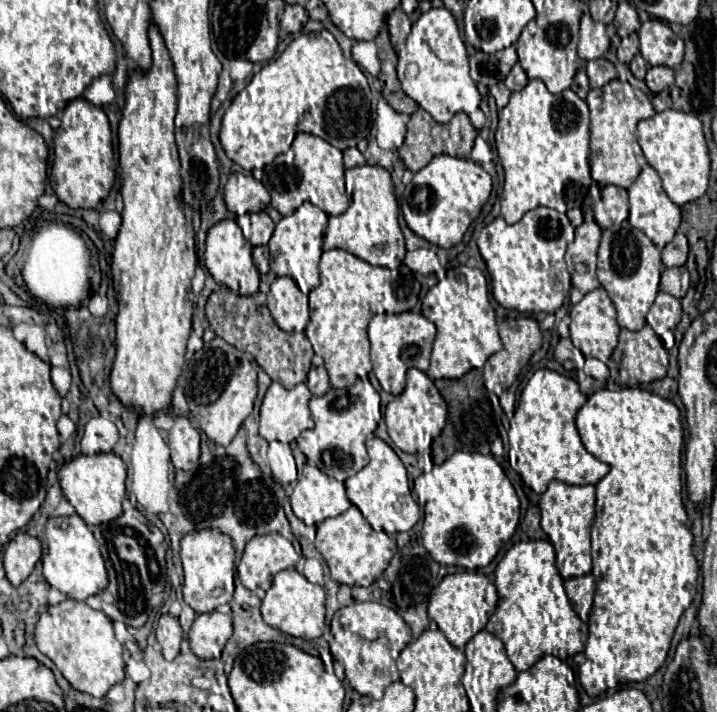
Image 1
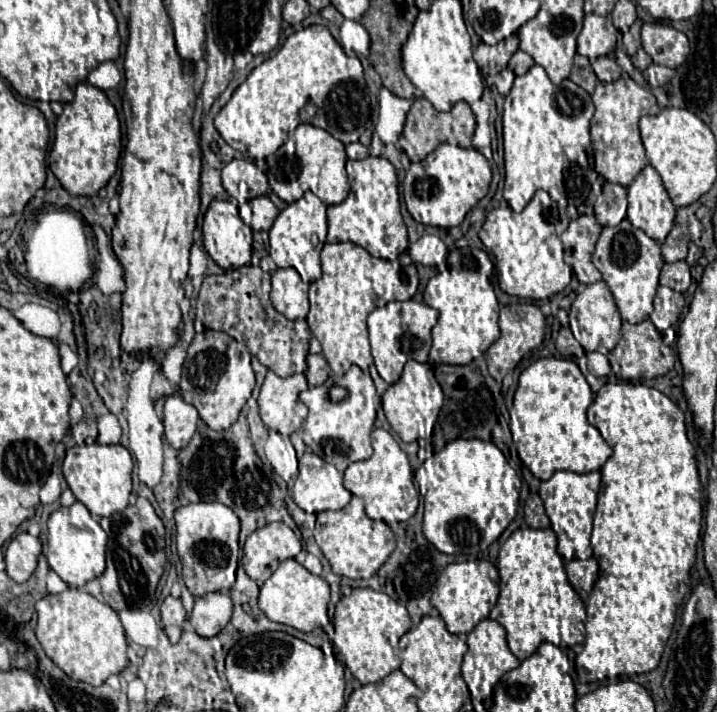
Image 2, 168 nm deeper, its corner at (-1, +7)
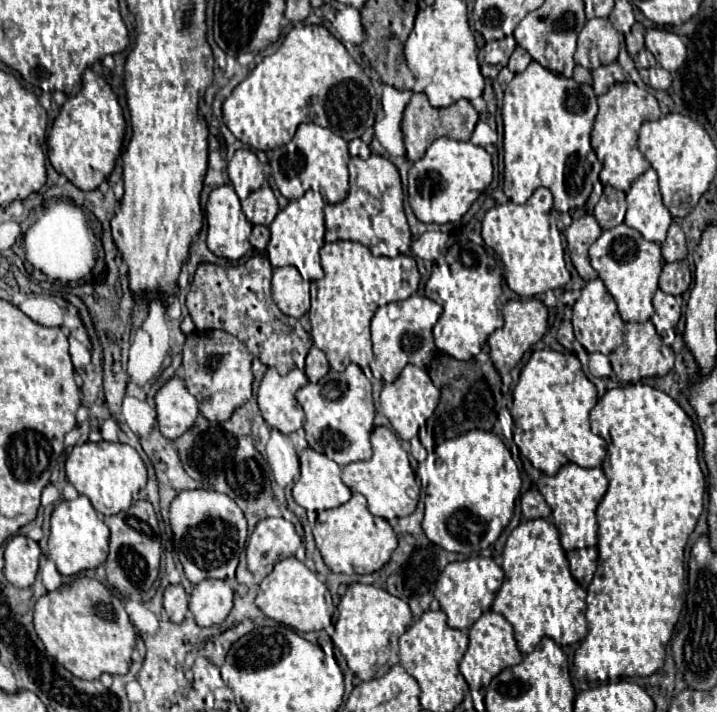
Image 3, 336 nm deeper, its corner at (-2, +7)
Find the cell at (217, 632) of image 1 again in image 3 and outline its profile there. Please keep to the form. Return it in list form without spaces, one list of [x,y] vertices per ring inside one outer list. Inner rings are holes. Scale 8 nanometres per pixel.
[[[222,579],[200,581],[190,594],[189,610],[200,627],[220,625],[232,609],[234,591]]]

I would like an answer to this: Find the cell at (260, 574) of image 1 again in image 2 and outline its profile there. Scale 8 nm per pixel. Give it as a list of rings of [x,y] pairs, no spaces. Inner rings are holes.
[[[267,523],[255,529],[243,547],[245,573],[263,583],[273,575],[281,561],[295,557],[301,551],[301,541],[285,523]]]

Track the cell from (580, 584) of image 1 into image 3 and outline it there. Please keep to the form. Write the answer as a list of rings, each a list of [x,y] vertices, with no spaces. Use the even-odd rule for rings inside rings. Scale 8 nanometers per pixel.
[[[596,547],[570,551],[568,561],[570,561],[572,577],[580,583],[580,587],[588,589],[588,585],[590,585],[590,581],[594,577],[594,571],[598,567],[598,551],[596,551]]]

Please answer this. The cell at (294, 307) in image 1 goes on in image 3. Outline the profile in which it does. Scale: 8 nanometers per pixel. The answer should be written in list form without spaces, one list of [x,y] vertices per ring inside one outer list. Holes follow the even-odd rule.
[[[292,267],[274,269],[271,281],[272,299],[278,309],[294,319],[300,319],[310,309],[310,281],[304,281]]]

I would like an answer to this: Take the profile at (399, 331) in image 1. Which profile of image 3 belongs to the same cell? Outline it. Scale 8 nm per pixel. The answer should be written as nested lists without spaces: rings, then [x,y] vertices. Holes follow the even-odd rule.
[[[412,295],[404,301],[388,303],[376,309],[372,317],[372,343],[375,359],[378,359],[380,365],[384,367],[384,383],[392,383],[408,363],[416,367],[430,365],[436,351],[432,339],[432,327],[436,325],[440,313],[442,307],[422,295]]]

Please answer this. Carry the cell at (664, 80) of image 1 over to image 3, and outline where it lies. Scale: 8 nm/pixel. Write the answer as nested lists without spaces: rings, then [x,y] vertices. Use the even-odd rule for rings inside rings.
[[[656,65],[656,67],[652,67],[652,69],[648,69],[650,71],[650,79],[648,79],[648,85],[652,87],[652,89],[668,89],[670,87],[670,83],[672,83],[672,73],[670,71],[666,71],[666,69],[662,69],[660,65]]]

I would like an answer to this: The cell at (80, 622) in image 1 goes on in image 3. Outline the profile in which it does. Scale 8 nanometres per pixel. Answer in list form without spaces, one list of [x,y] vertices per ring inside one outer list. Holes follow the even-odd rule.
[[[80,577],[40,597],[34,607],[34,627],[46,651],[78,679],[94,681],[102,673],[128,673],[130,655],[136,647],[132,623],[122,599],[96,579]]]

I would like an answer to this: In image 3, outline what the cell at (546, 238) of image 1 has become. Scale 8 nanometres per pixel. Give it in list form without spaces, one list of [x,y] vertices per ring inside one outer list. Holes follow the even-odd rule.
[[[544,187],[536,189],[524,205],[508,201],[486,211],[482,219],[482,239],[502,259],[506,283],[520,297],[536,297],[548,289],[564,287],[570,281],[570,273],[564,263],[558,213],[552,207],[552,193]]]

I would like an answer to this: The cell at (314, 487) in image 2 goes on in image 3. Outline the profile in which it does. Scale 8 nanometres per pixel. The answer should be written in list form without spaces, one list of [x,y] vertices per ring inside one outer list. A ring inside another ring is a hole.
[[[304,449],[300,453],[300,479],[292,487],[294,501],[306,511],[324,511],[344,505],[352,493],[340,479],[342,469],[332,459]]]

